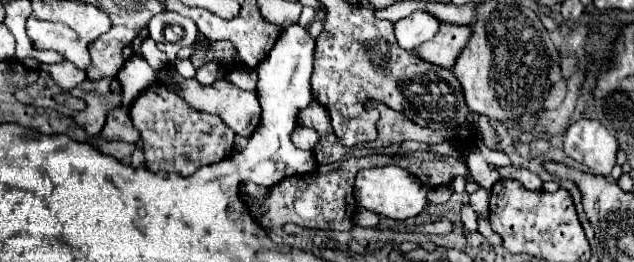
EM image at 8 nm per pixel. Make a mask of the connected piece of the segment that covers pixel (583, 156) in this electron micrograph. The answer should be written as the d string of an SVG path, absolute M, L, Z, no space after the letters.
M582 118L570 124L564 134L564 154L586 164L594 174L600 174L600 176L610 176L610 170L616 164L616 150L618 150L618 142L598 120Z

